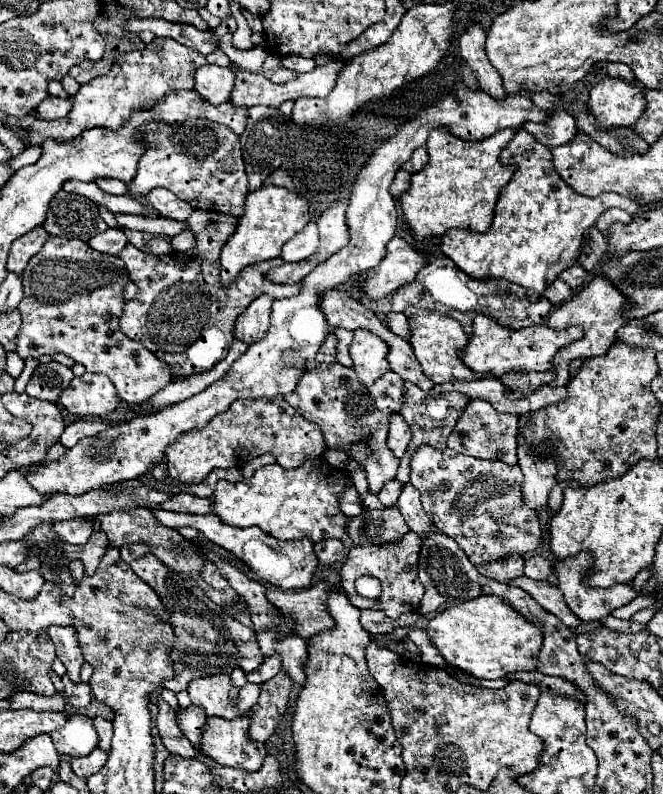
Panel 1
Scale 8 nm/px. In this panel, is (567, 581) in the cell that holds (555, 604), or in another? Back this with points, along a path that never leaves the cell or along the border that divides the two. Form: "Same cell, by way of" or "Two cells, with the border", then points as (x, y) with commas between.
Two cells, with the border (558, 586), (564, 594), (568, 607), (574, 612), (574, 615), (583, 619), (583, 622)

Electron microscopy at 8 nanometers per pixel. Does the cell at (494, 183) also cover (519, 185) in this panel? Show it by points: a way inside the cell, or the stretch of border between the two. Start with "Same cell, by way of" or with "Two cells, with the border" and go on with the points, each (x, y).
Two cells, with the border (492, 223), (500, 193), (516, 172), (515, 165), (504, 165), (500, 161), (500, 155), (507, 145)

